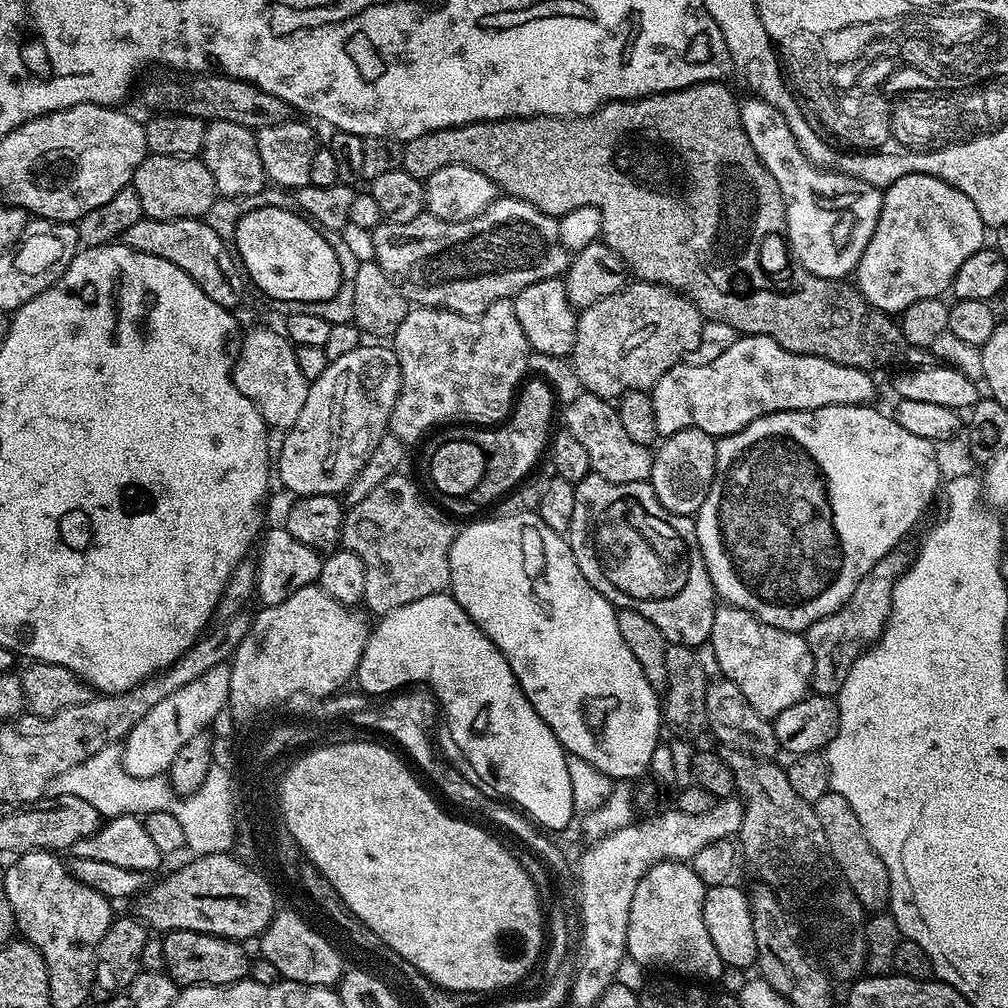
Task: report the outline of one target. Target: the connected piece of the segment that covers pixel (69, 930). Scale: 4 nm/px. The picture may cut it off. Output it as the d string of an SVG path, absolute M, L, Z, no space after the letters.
M50 852L17 855L2 880L19 935L32 944L44 960L48 957L48 940L97 940L100 944L114 919L110 900L76 880L69 865L60 859Z

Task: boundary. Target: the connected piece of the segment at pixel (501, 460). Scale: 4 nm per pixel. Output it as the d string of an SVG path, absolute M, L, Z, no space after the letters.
M529 379L519 389L514 407L503 423L491 430L484 426L471 427L472 436L475 436L474 443L484 451L486 458L486 470L482 474L482 482L478 482L471 495L472 501L479 506L485 504L492 506L503 500L531 473L528 471L539 462L540 455L543 452L545 455L549 447L550 433L553 431L552 407L557 407L558 401L548 380L532 379L534 380Z

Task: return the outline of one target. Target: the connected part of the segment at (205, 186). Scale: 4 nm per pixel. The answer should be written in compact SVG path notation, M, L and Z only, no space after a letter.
M149 154L138 166L138 170L134 170L130 187L138 190L144 215L155 220L204 218L218 197L214 178L200 158L170 158Z

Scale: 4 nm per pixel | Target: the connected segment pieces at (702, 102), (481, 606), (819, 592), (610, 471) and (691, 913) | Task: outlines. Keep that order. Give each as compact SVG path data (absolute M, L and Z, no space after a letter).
M724 82L692 84L688 88L679 88L673 92L653 92L650 96L641 96L639 100L614 100L611 104L603 104L597 112L591 112L589 116L518 116L514 120L483 120L473 124L463 124L457 128L439 128L404 144L403 169L414 178L425 181L430 174L434 174L434 170L442 170L442 166L447 164L470 166L478 170L478 174L486 174L486 178L490 178L490 182L494 182L505 197L533 204L539 212L557 218L572 210L578 210L579 207L596 207L601 212L600 236L603 243L608 244L610 250L614 250L614 254L624 259L631 275L637 281L661 284L663 288L681 292L699 310L701 316L726 322L726 326L734 326L738 334L774 338L778 346L794 354L826 358L830 362L838 362L842 366L854 366L866 373L871 373L872 368L884 368L887 364L896 364L904 355L905 365L927 365L930 360L929 353L923 348L910 347L899 323L889 313L871 305L856 286L851 283L848 285L844 280L827 280L816 276L794 262L788 247L788 223L782 190L778 190L774 174L766 170L766 166L750 144L750 139L747 138L746 130L742 126L738 99L736 100L735 94L726 85Z
M536 512L514 514L510 518L498 518L493 515L489 520L482 519L476 518L465 523L465 528L455 533L448 559L452 579L451 595L459 602L460 608L466 610L466 614L491 638L494 646L498 646L510 670L514 670L514 678L522 694L530 702L530 706L534 706L538 718L542 718L542 722L546 722L548 729L556 735L556 743L564 747L565 753L568 756L586 758L590 766L602 770L607 776L611 776L613 781L635 781L635 776L649 771L651 755L661 743L662 704L658 699L658 693L652 689L650 682L646 682L642 666L638 666L638 658L634 658L634 654L630 654L630 646L622 642L622 634L618 631L616 621L617 609L602 594L598 594L598 590L594 590L590 582L586 582L582 570L578 570L578 562L567 539L561 533L550 530L550 526L546 526L546 522L542 522L542 518Z
M837 406L812 408L803 414L763 416L756 423L747 424L742 431L717 439L714 482L710 486L710 494L706 494L706 502L702 502L694 519L698 546L702 550L710 582L721 601L730 602L733 609L747 610L751 616L763 618L778 630L803 633L814 622L833 616L848 601L850 594L854 594L854 586L858 586L858 582L870 574L870 570L886 552L893 551L899 545L896 543L900 536L906 535L923 518L936 491L942 488L940 460L936 457L937 445L902 430L902 426L895 424L891 415L876 416L874 409L872 406Z
M581 391L574 402L563 405L563 427L586 449L590 457L590 466L595 475L606 478L606 482L648 482L652 478L653 453L638 442L633 442L622 426L622 418L618 418L616 408L609 401L593 392Z
M663 860L662 863L649 868L648 872L634 890L634 898L630 906L630 922L628 923L627 955L635 960L644 970L657 968L660 972L673 972L673 977L687 978L692 982L719 981L725 970L725 964L714 950L714 942L710 942L710 934L704 921L704 894L706 886L698 874L694 874L691 863L679 860Z

